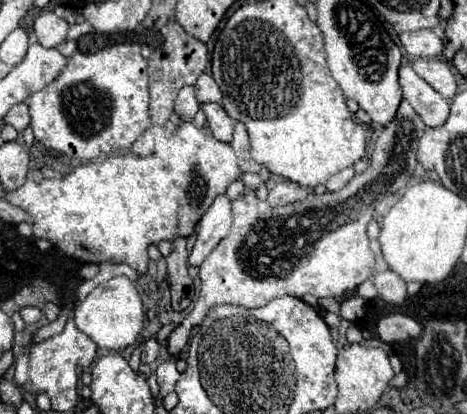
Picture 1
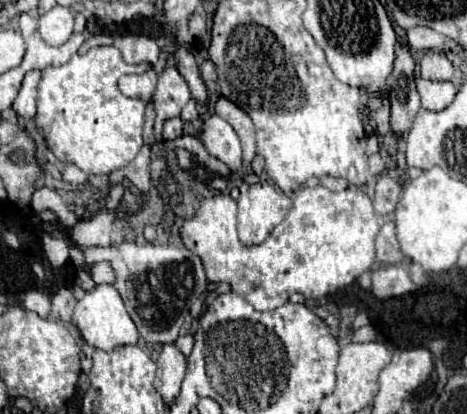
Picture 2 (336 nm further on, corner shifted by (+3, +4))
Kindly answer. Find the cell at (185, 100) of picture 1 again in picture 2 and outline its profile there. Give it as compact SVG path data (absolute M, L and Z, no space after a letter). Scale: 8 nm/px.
M166 66L166 70L158 78L154 108L156 108L156 124L164 124L172 116L180 116L180 110L190 100L190 88L186 80L174 66Z

